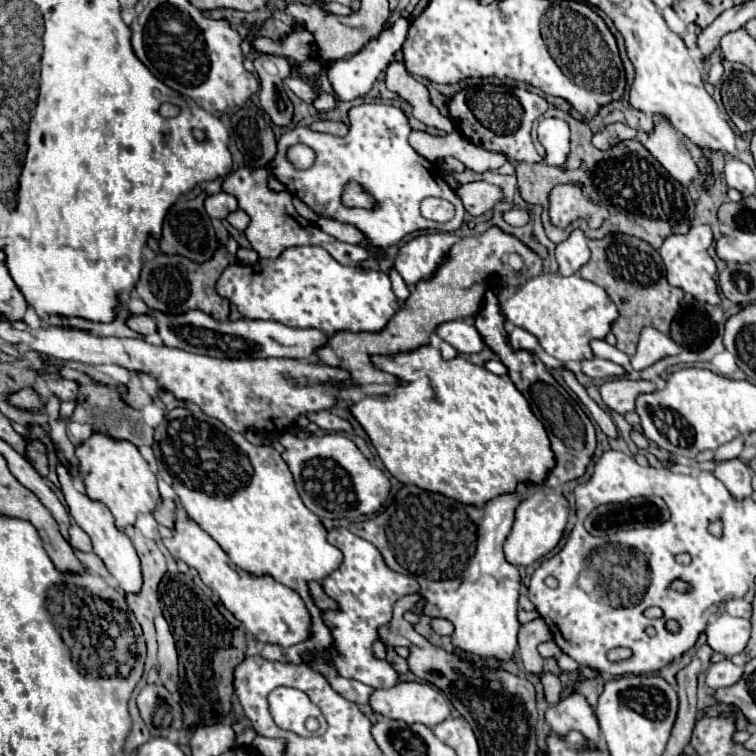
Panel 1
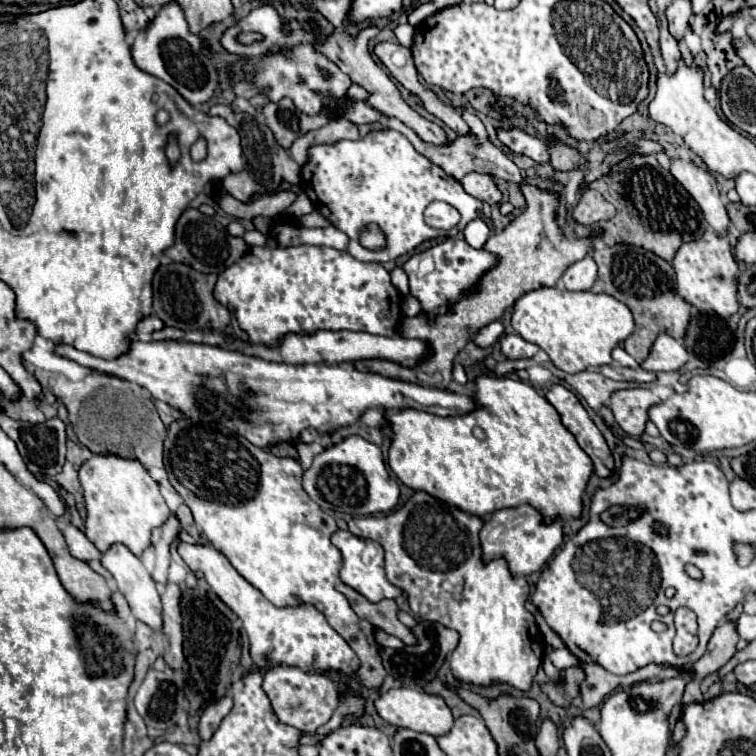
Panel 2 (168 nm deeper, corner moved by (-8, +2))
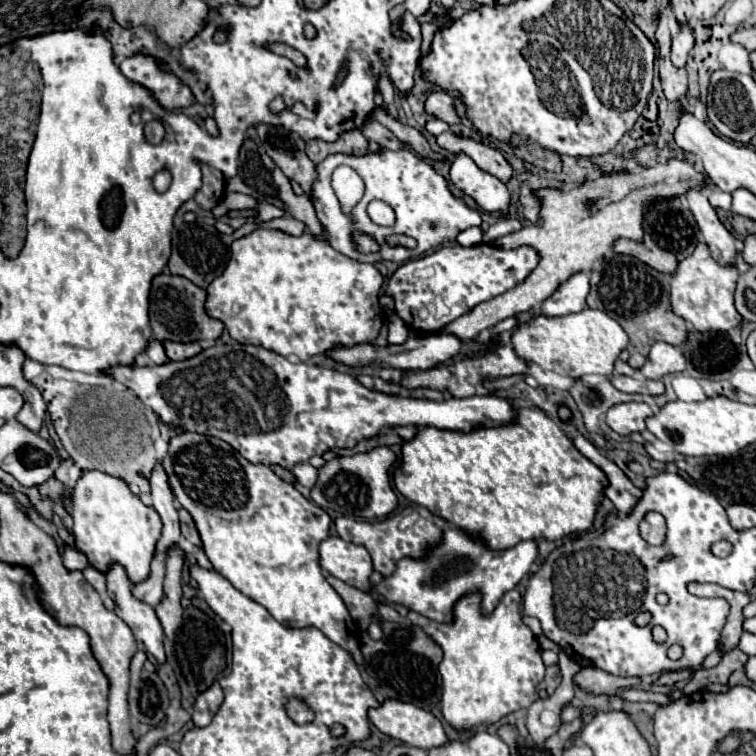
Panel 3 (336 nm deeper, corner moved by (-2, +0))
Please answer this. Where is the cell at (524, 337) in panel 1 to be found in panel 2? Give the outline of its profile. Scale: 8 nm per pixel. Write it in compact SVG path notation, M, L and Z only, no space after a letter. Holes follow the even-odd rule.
M512 333L512 335L504 335L504 339L500 341L502 345L502 353L510 359L520 359L520 357L534 357L540 347L530 343L530 341L524 341L518 333Z

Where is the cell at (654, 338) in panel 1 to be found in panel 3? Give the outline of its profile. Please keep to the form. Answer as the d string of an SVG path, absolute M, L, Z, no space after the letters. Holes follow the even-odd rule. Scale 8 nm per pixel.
M654 343L648 355L648 361L640 369L646 379L662 379L664 375L672 375L686 369L686 359L680 347L668 343Z

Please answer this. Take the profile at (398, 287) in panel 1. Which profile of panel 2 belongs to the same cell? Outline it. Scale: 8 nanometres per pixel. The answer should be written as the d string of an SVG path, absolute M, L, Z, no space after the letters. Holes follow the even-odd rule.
M406 295L406 297L404 297L404 303L402 303L402 311L404 311L404 315L408 315L408 317L418 315L418 313L422 311L420 301L418 301L416 297L412 297L412 295Z

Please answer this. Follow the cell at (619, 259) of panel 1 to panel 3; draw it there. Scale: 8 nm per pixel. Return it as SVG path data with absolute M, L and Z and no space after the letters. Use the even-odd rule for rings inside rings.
M610 253L602 261L598 261L592 269L590 277L590 295L588 295L588 307L600 309L606 315L610 315L614 321L620 323L620 327L628 333L628 365L634 369L640 369L648 357L650 347L656 341L664 341L670 345L684 345L686 343L686 321L682 317L674 315L670 309L670 277L644 265L642 261Z

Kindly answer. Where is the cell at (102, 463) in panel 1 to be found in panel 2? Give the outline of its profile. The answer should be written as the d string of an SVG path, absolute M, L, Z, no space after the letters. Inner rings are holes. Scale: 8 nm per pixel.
M92 455L82 467L80 467L80 483L84 489L84 499L86 499L86 535L88 539L104 553L112 543L124 543L134 555L142 555L144 549L150 547L150 533L152 527L162 525L170 509L160 495L160 485L150 477L146 467L138 459L122 459L118 455Z

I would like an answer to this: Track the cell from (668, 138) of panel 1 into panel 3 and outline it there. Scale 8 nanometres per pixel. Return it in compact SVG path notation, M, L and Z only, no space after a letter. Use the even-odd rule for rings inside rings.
M690 189L686 199L690 203L690 211L696 217L700 233L702 233L706 245L710 247L714 261L718 261L720 265L734 265L734 261L736 261L736 239L720 223L714 207L708 203L708 199L702 195L702 191Z

